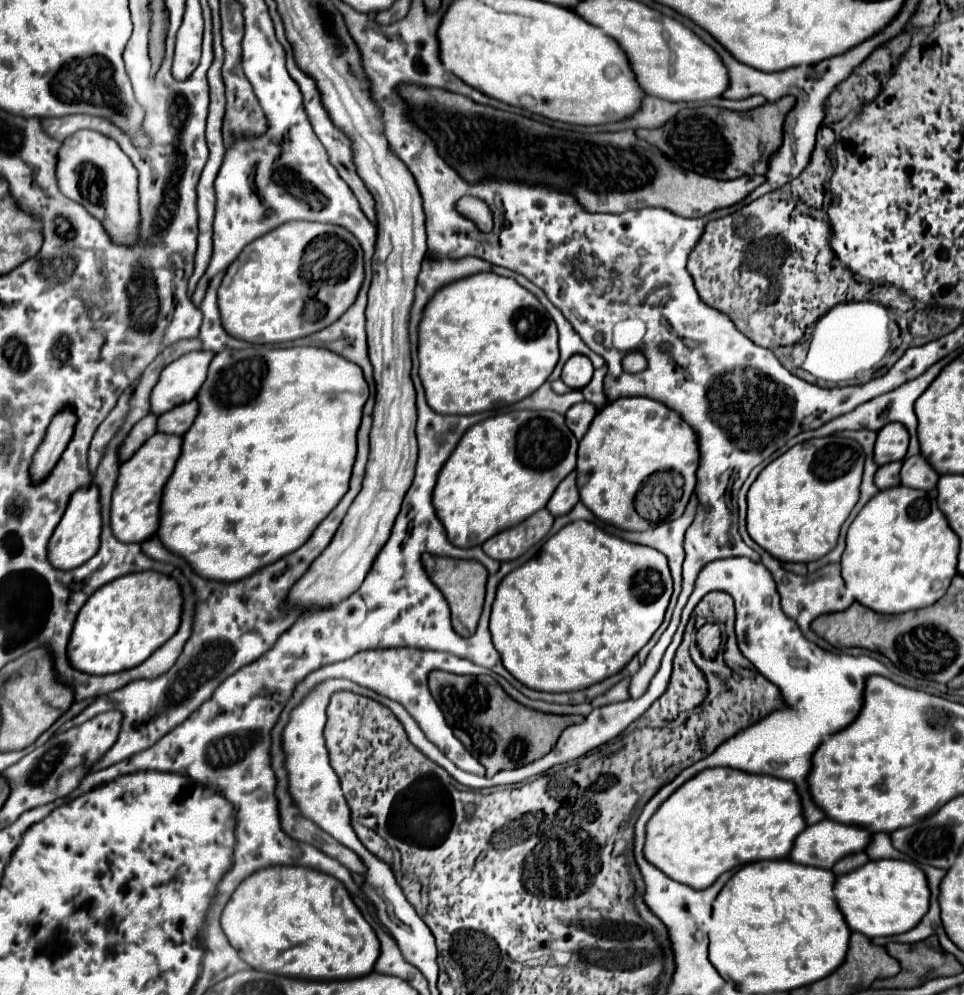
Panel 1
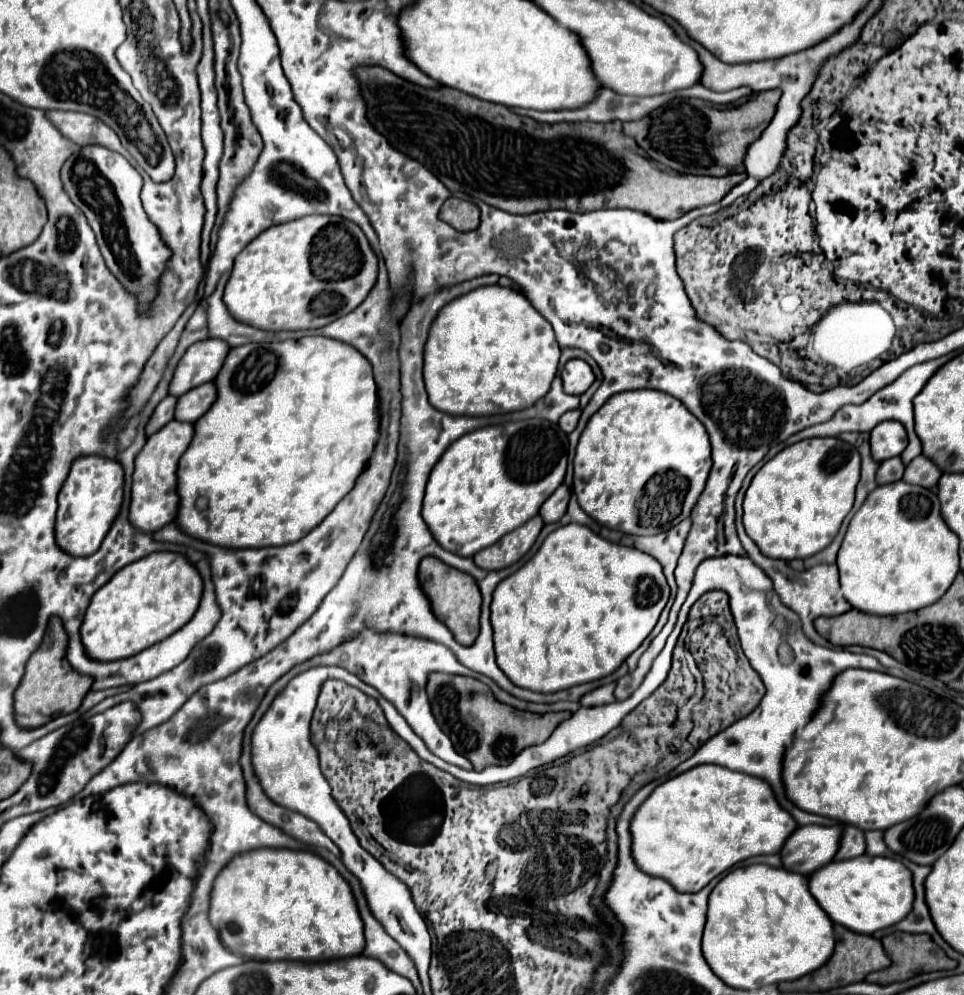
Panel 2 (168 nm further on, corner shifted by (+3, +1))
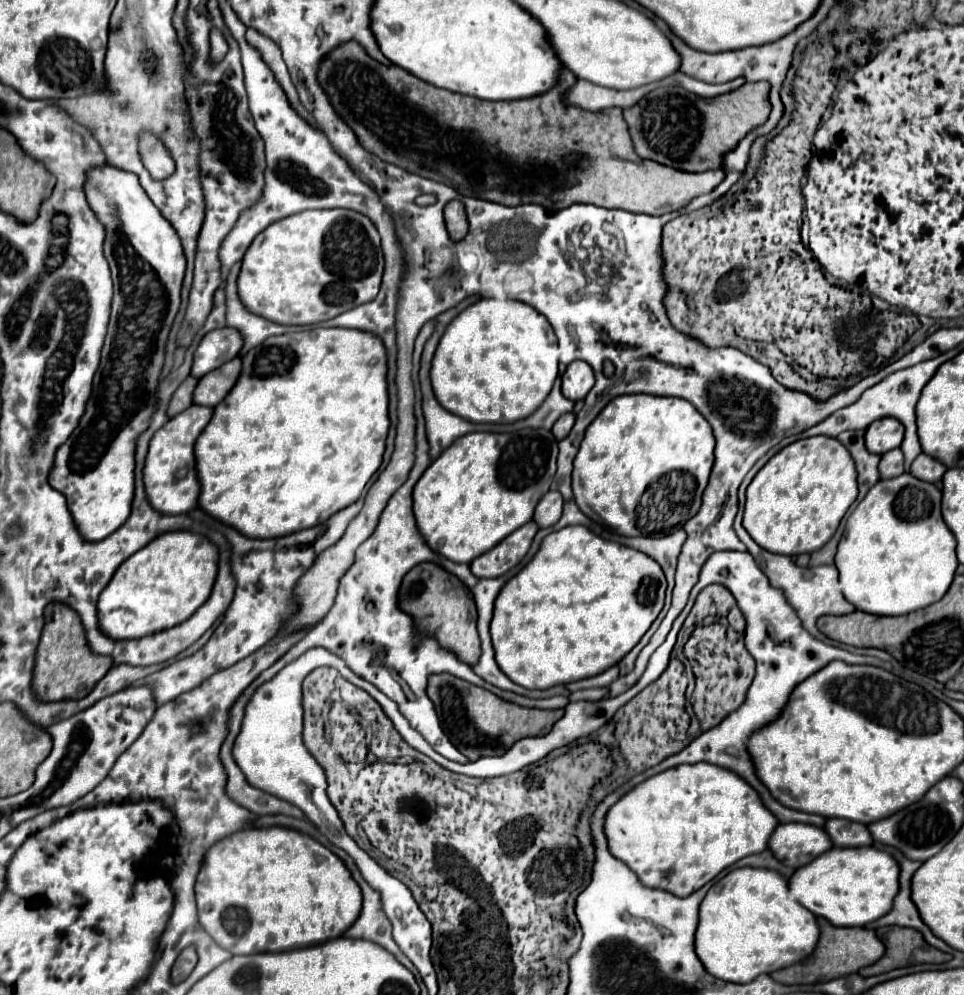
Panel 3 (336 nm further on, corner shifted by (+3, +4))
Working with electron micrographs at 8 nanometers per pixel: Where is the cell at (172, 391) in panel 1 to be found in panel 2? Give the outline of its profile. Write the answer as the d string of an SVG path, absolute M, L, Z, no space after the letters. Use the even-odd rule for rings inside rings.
M205 339L193 343L185 355L181 357L173 381L169 383L169 395L183 395L189 389L195 389L203 383L209 383L217 377L225 357L229 353L229 345L221 339Z

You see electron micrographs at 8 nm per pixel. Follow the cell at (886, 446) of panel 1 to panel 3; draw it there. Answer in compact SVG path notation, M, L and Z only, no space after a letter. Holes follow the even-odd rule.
M897 418L875 420L865 430L865 446L873 454L885 454L885 452L901 446L903 430L905 428L903 428L903 424Z

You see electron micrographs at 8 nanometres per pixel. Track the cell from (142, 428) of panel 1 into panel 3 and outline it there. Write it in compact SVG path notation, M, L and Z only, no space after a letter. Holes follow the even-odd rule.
M189 376L189 378L177 388L177 392L173 394L173 400L171 400L171 404L169 404L169 416L171 416L171 418L177 416L179 412L187 410L187 408L193 404L193 390L195 390L197 382L199 382L199 380L197 380L195 376Z

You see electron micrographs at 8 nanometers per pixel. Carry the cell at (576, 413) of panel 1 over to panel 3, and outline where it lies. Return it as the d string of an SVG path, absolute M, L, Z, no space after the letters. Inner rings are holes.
M571 412L571 414L563 414L563 416L553 424L551 432L553 432L553 436L555 436L557 440L561 440L561 438L565 438L565 436L571 432L573 424L575 424L575 414L573 414L573 412Z

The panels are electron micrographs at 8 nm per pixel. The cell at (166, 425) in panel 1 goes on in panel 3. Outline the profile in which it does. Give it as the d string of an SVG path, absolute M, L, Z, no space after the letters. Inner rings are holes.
M233 358L225 362L221 368L211 370L199 380L193 394L193 402L201 406L217 406L229 394L231 386L235 386L239 374L241 374L241 358Z

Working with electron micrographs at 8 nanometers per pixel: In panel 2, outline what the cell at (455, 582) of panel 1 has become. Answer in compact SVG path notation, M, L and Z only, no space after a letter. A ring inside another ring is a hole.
M425 557L419 565L419 581L425 591L425 595L431 601L433 613L439 621L443 621L449 631L455 635L457 643L471 645L475 637L479 635L479 613L481 613L481 593L477 587L477 581L455 567L445 565L437 557Z

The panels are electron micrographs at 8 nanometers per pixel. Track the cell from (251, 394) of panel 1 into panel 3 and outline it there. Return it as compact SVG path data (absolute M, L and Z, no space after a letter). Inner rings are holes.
M313 328L305 332L267 338L261 346L253 348L247 356L243 356L243 370L237 384L227 394L227 398L215 408L209 426L205 426L201 438L197 438L195 458L197 458L197 472L201 482L199 506L215 520L233 526L235 530L239 530L249 538L279 538L327 522L333 516L333 512L339 512L345 506L353 504L361 496L369 478L379 470L385 452L387 432L389 432L387 408L389 408L387 350L381 338L375 338L375 334L369 334L365 330L349 330L349 328Z

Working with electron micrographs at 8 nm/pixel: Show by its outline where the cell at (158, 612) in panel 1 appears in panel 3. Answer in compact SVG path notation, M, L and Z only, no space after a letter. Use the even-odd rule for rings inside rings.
M165 532L127 558L99 596L99 626L113 640L131 640L185 622L211 594L219 548L197 532Z

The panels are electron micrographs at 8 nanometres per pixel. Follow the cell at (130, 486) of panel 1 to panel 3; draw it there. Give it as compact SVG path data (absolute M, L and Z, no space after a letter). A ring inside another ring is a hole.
M193 404L189 410L183 410L175 418L171 418L163 428L159 428L149 444L143 480L145 480L145 492L159 512L163 514L185 514L197 508L201 484L197 478L195 468L195 440L203 432L203 428L209 424L213 416L213 408Z

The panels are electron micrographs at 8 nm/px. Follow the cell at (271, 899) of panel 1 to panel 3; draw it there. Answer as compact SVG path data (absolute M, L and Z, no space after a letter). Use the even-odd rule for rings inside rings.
M283 826L245 828L215 842L197 874L195 898L199 924L231 954L283 952L321 944L341 936L357 920L361 910L361 888L345 864L315 838Z

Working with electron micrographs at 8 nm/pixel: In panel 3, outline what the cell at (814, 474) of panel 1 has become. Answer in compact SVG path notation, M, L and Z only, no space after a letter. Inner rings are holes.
M829 436L797 440L779 450L747 488L743 526L767 552L799 556L825 546L857 498L857 470L847 448Z

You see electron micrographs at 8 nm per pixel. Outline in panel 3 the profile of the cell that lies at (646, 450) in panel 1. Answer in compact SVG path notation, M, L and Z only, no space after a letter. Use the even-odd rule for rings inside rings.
M649 394L617 396L585 432L573 468L573 498L585 516L617 530L621 536L659 538L673 534L699 512L701 496L715 460L713 450L715 438L711 424L691 402Z

